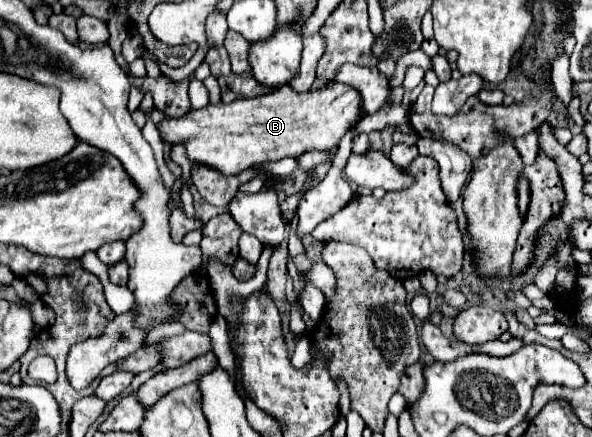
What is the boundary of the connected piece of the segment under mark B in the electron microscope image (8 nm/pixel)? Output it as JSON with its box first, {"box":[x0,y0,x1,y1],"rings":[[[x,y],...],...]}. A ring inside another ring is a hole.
{"box":[159,83,361,175],"rings":[[[329,83],[319,91],[307,91],[307,93],[295,93],[289,85],[279,87],[277,91],[271,91],[267,95],[259,95],[253,99],[237,99],[233,103],[219,103],[219,105],[207,105],[203,109],[191,111],[179,119],[163,119],[159,133],[163,141],[179,143],[183,141],[187,145],[187,155],[191,161],[209,165],[225,175],[241,173],[247,167],[279,161],[285,157],[299,157],[305,151],[317,149],[333,149],[337,147],[339,139],[349,131],[353,121],[357,121],[361,113],[361,99],[355,89],[343,85],[343,83]]]}

